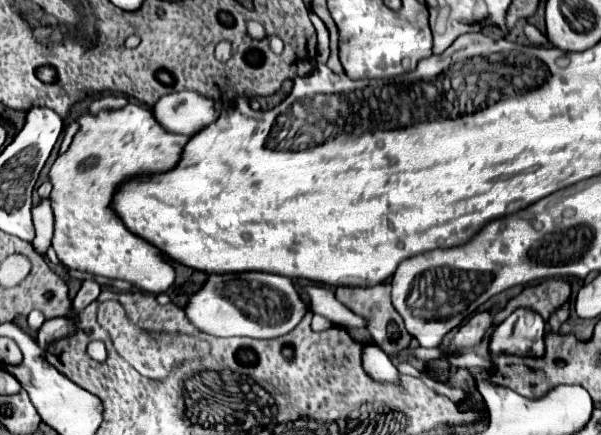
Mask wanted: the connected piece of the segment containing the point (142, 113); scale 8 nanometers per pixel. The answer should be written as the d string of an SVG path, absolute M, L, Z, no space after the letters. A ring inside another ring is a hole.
M126 104L120 110L102 110L98 114L82 114L80 116L80 130L74 136L70 148L56 158L49 171L49 180L52 182L52 210L54 210L54 236L52 236L52 248L56 250L58 260L74 270L88 272L94 276L106 276L106 278L120 278L128 280L132 286L136 286L142 292L160 294L166 292L174 282L174 266L166 254L160 252L160 248L152 246L144 238L128 232L124 222L116 216L116 212L110 208L112 198L118 190L118 186L134 176L152 176L162 174L166 170L172 170L182 156L182 150L190 136L172 134L164 130L152 116L150 108L140 104Z

